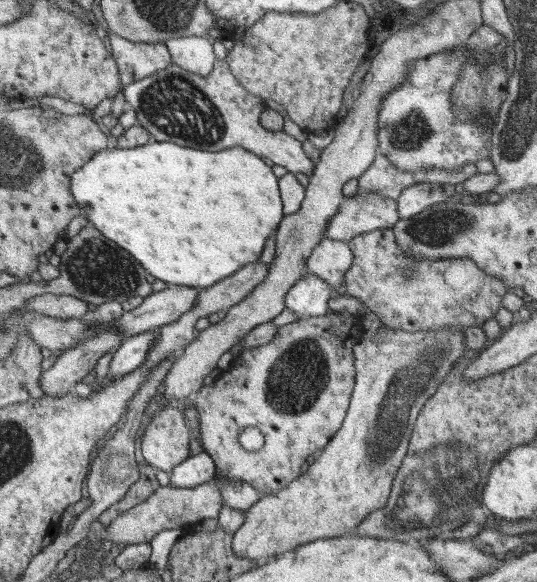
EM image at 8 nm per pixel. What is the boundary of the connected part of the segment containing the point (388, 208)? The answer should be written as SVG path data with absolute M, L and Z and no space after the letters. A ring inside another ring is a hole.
M378 192L346 197L338 214L329 222L324 237L349 242L360 234L394 228L400 222L397 201Z

